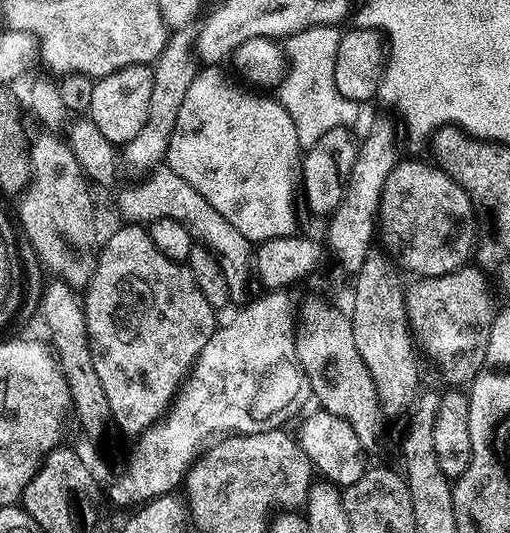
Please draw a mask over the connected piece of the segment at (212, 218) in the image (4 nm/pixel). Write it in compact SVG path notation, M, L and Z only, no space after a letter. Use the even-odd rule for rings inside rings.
M158 167L153 171L147 172L143 181L138 181L135 185L126 185L118 193L118 213L126 223L149 223L156 219L176 219L193 235L195 242L201 243L207 247L213 246L213 241L235 241L236 243L243 240L240 231L192 187L192 183L184 183L176 171L169 167Z

